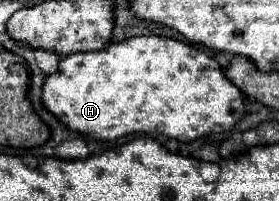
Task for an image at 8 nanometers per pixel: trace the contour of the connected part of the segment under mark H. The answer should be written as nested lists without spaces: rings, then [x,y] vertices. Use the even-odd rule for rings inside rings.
[[[132,37],[132,39],[120,41],[120,43],[108,43],[102,51],[72,53],[72,55],[62,57],[60,63],[58,63],[58,71],[48,75],[44,85],[42,85],[42,105],[44,105],[46,111],[56,115],[58,121],[64,123],[70,131],[78,131],[82,135],[88,135],[92,139],[102,139],[102,141],[110,141],[110,139],[118,139],[118,137],[134,135],[134,133],[138,133],[138,135],[160,133],[160,135],[168,135],[168,137],[174,137],[174,139],[186,143],[186,141],[194,141],[194,139],[198,139],[202,135],[228,131],[246,115],[246,97],[242,95],[242,91],[238,91],[238,87],[228,83],[228,79],[224,75],[224,69],[216,63],[214,57],[206,55],[204,51],[200,51],[200,49],[188,45],[188,43],[182,43],[182,41],[176,41],[176,39],[168,39],[168,37]]]

